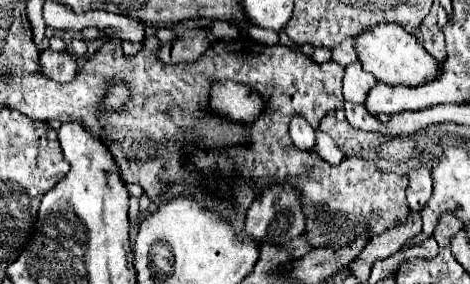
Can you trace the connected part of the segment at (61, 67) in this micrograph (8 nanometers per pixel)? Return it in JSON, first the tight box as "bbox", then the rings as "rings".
{"bbox":[40,50,76,84],"rings":[[[44,50],[40,54],[40,70],[46,78],[64,84],[76,76],[76,62],[68,52],[58,54],[52,50]]]}

